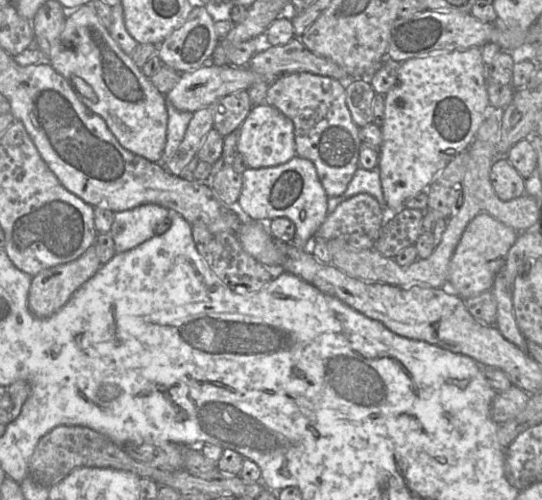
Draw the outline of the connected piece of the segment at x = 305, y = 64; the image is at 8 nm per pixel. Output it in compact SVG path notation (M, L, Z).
M296 37L285 45L267 46L257 52L248 67L269 80L299 72L328 76L344 82L351 79L344 68L328 58L312 53Z

